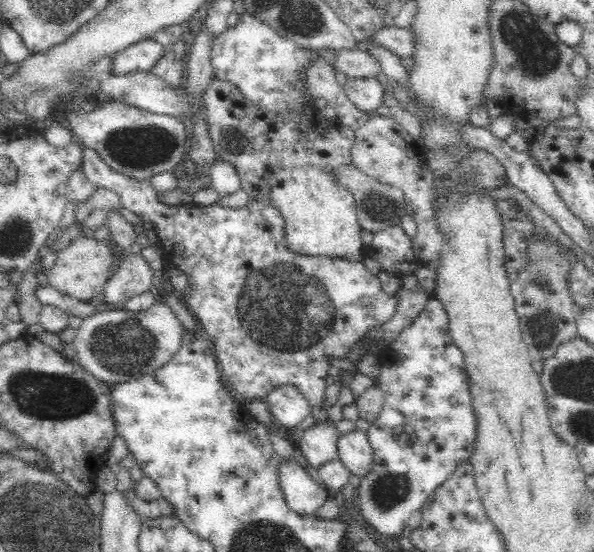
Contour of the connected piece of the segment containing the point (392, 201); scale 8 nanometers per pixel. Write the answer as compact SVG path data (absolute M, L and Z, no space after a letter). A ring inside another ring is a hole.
M353 163L347 167L338 167L332 173L336 177L336 183L342 185L353 196L357 220L359 220L362 229L374 234L377 231L397 227L401 224L403 216L407 213L405 196L399 187L377 181L357 169Z

